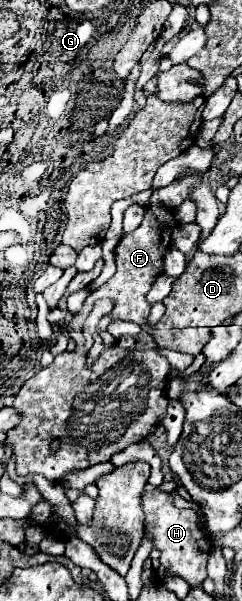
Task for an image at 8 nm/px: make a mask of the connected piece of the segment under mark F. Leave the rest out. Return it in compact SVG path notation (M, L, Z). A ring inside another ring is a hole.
M194 173L194 175L188 175L184 181L176 181L176 183L170 183L168 187L156 189L152 193L150 207L146 209L146 217L140 223L140 227L120 239L120 243L116 247L116 273L114 273L114 277L110 277L100 289L96 289L88 297L88 303L96 303L102 297L114 299L116 307L108 315L108 323L112 319L122 319L122 321L132 321L132 323L144 325L148 321L150 303L146 301L146 293L150 291L156 275L162 273L164 251L170 247L170 235L172 235L172 229L176 227L174 209L184 199L188 199L190 187L194 181L198 181L198 177L200 177L200 173Z

